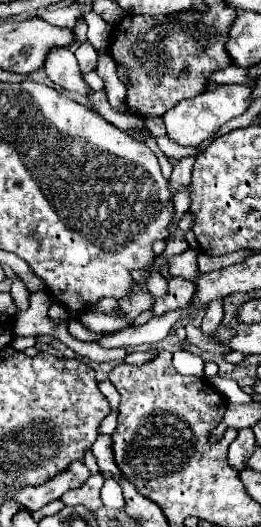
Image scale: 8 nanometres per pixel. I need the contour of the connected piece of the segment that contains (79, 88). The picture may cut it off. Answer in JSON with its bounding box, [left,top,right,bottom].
[44,46,92,94]

